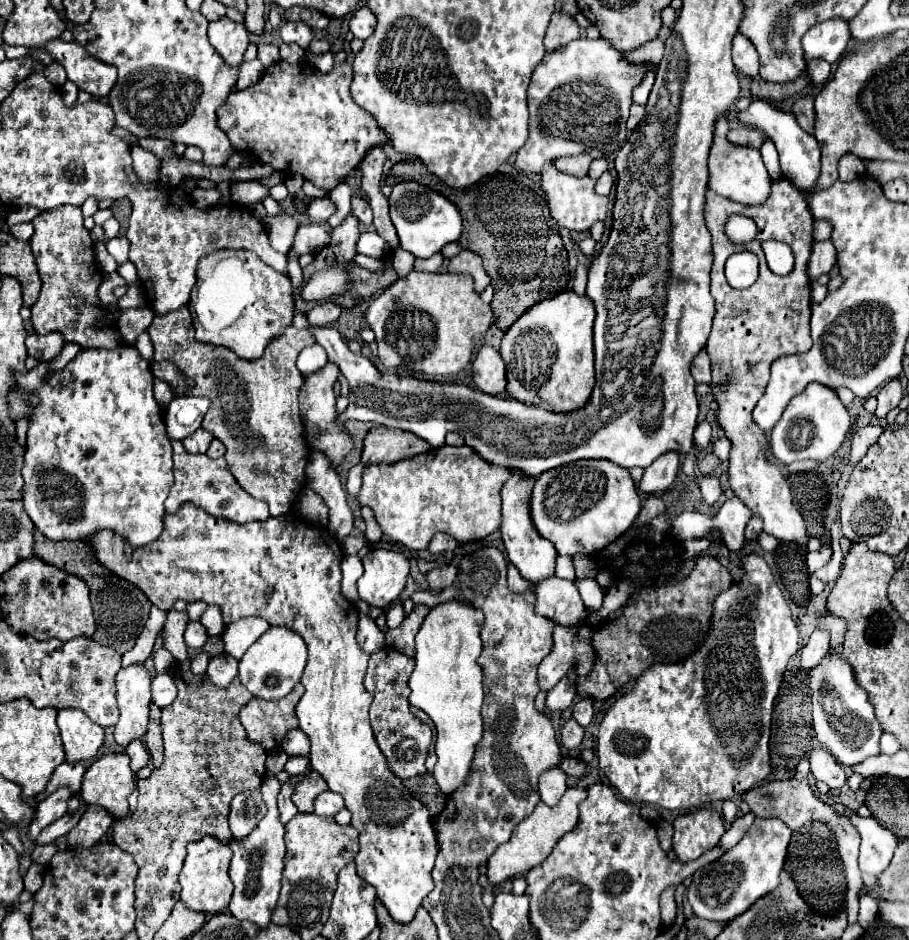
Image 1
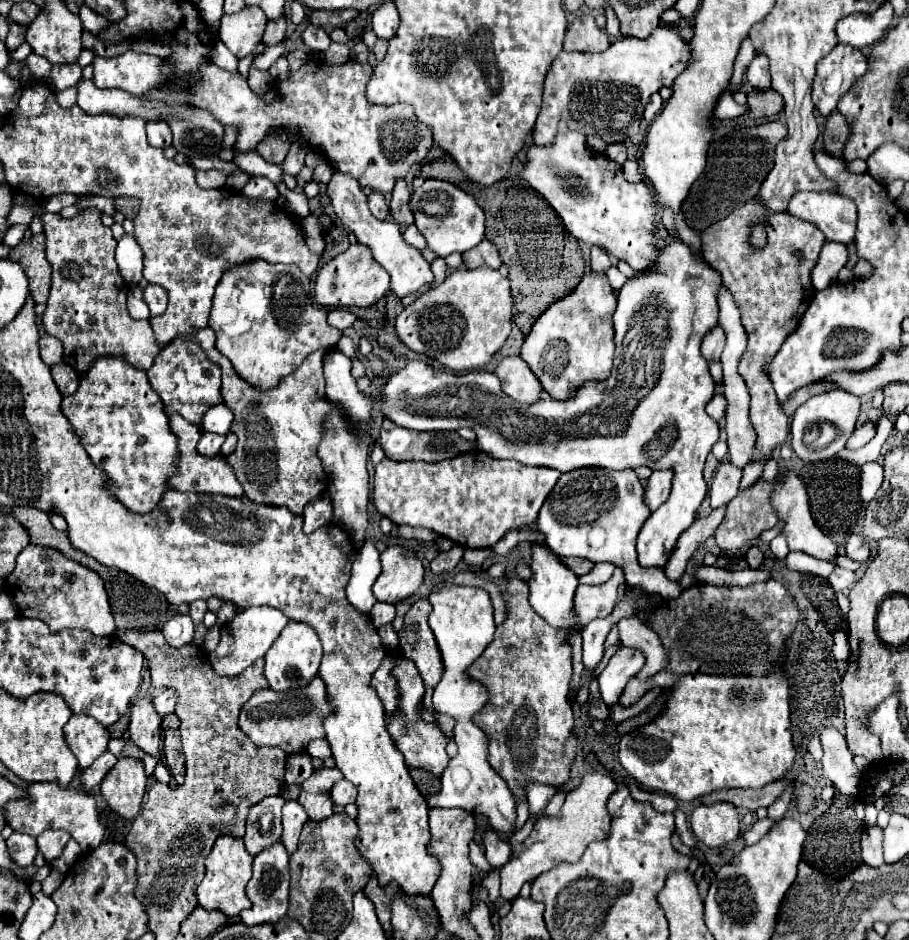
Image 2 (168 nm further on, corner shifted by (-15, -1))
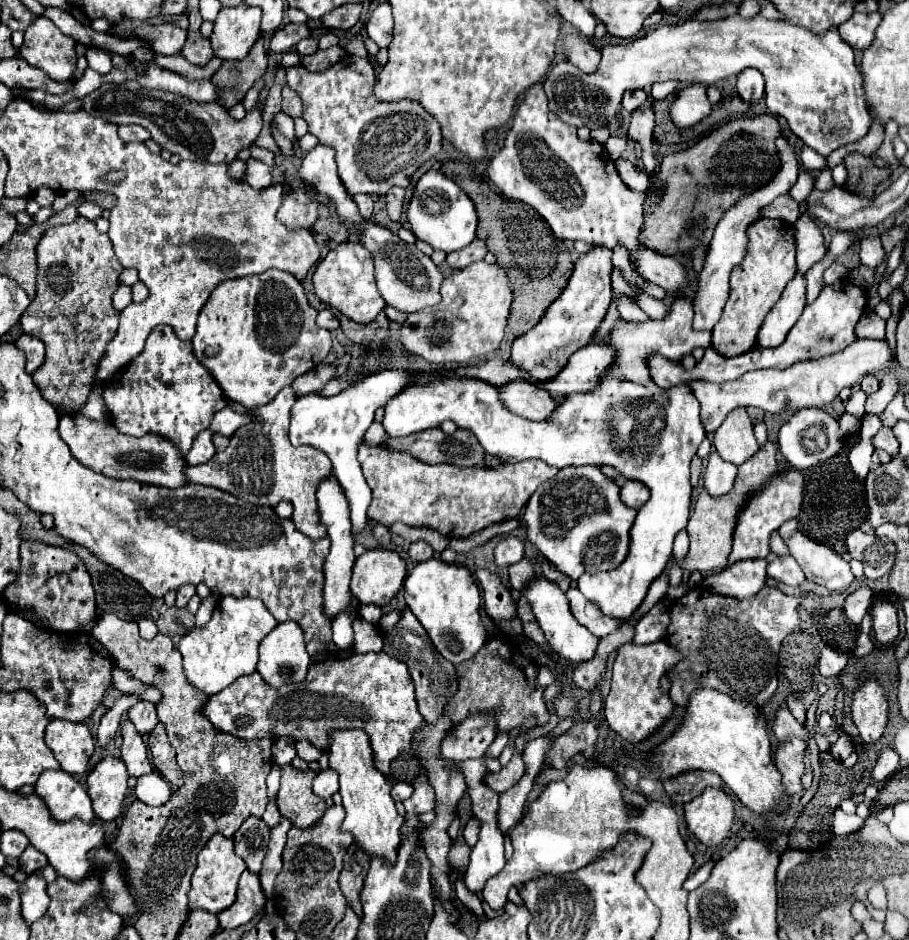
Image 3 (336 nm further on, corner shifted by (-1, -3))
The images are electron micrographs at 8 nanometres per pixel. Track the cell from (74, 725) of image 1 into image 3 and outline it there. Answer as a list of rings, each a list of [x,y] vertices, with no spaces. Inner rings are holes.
[[[52,720],[44,736],[60,768],[68,774],[82,774],[96,750],[94,736],[84,722]]]

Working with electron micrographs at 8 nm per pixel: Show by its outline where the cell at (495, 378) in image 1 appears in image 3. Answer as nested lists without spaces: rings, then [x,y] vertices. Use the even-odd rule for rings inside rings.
[[[524,380],[500,388],[500,396],[514,414],[530,420],[548,420],[558,408],[558,400],[554,400],[546,390],[534,388],[534,384],[526,384]]]

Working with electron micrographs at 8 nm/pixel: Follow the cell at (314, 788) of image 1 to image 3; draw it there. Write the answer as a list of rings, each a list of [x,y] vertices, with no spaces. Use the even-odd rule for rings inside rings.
[[[292,764],[282,766],[280,790],[276,796],[278,810],[296,828],[312,828],[324,814],[326,802],[312,792],[314,770],[296,770]]]

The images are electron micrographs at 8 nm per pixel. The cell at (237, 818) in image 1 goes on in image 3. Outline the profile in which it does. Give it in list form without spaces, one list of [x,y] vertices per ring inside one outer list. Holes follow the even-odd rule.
[[[246,820],[242,828],[234,834],[234,844],[236,844],[236,854],[244,858],[246,866],[250,872],[260,872],[262,860],[266,856],[266,846],[270,840],[270,828],[262,820]]]

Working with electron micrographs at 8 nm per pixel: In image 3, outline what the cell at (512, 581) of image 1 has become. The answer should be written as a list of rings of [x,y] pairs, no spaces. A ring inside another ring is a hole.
[[[506,536],[504,540],[498,542],[494,558],[496,558],[498,568],[506,568],[510,564],[520,562],[524,558],[524,542],[516,536]]]

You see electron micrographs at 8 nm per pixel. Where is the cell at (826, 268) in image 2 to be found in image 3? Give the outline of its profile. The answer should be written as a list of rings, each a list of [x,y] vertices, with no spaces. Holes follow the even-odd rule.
[[[800,214],[792,226],[794,226],[794,238],[796,238],[798,272],[806,274],[826,254],[824,236],[820,226],[808,214],[806,216]]]

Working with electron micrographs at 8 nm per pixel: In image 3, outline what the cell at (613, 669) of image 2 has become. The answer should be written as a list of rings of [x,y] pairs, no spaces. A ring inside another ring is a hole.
[[[668,600],[656,604],[638,624],[636,624],[636,644],[650,644],[660,638],[664,638],[666,628],[670,624],[670,612],[668,612]]]

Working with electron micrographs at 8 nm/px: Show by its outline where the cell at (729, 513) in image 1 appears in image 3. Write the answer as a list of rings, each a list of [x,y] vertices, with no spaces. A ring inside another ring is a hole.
[[[740,560],[728,570],[704,576],[702,584],[722,596],[752,598],[766,584],[766,560]]]

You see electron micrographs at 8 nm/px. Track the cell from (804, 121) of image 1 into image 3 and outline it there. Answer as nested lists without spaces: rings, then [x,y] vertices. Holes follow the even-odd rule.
[[[858,152],[848,154],[844,158],[844,164],[848,168],[848,178],[842,188],[868,200],[874,198],[877,186],[891,174],[891,170],[875,166],[868,156],[862,156]]]

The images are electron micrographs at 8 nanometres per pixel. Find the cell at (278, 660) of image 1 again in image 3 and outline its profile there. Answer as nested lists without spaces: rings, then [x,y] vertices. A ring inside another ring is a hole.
[[[282,622],[262,640],[258,672],[272,688],[302,682],[308,666],[310,656],[306,652],[304,634],[298,622]]]

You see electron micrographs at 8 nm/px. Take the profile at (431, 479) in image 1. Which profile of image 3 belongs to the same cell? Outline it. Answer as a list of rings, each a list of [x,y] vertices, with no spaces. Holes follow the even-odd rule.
[[[364,440],[358,446],[358,460],[372,488],[372,502],[368,506],[370,520],[384,526],[392,526],[394,522],[426,526],[450,538],[464,538],[490,524],[516,518],[530,494],[558,472],[558,468],[542,460],[522,460],[500,468],[432,466],[416,460],[408,452],[398,452],[386,444],[368,446]]]

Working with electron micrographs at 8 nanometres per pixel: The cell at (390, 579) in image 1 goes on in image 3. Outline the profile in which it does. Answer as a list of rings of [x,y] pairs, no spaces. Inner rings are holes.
[[[372,548],[354,562],[350,590],[360,604],[388,604],[402,588],[406,564],[394,550]]]

